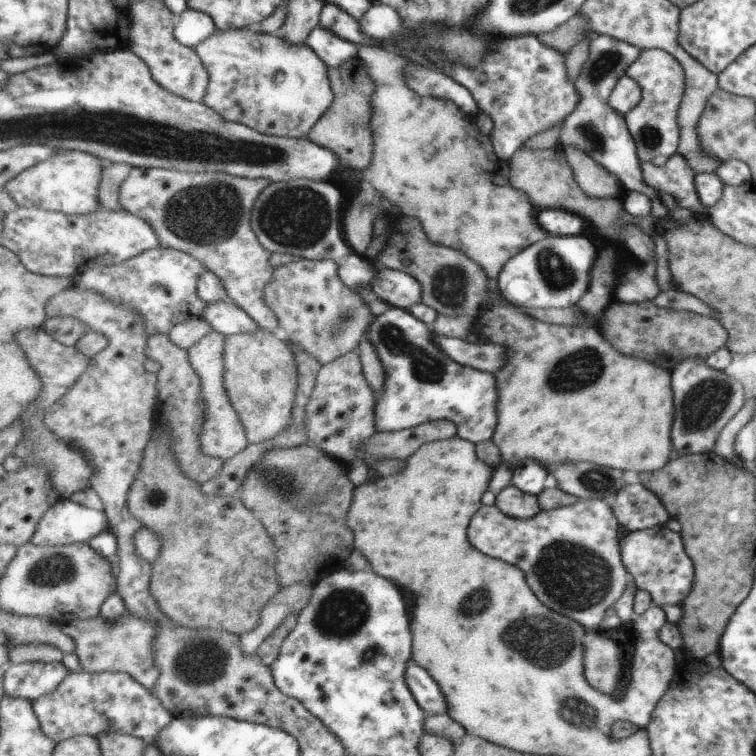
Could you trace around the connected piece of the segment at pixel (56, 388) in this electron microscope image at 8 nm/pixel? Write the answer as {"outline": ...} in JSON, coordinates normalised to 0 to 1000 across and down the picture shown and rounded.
{"outline":[[[48,433],[30,437],[25,442],[25,451],[34,462],[40,481],[50,489],[56,500],[58,512],[50,532],[45,534],[48,542],[66,542],[74,532],[78,532],[85,524],[89,524],[108,501],[108,497],[116,492],[123,474],[103,463],[102,458],[87,458],[78,451],[71,450],[60,437],[60,434]]]}

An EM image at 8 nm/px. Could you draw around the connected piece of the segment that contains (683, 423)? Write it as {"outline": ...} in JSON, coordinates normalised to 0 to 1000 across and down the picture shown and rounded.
{"outline":[[[905,474],[892,484],[889,519],[892,519],[892,558],[886,579],[894,602],[931,602],[946,593],[954,571],[963,567],[971,542],[981,537],[981,513],[966,513],[963,497],[955,489],[934,484],[934,474]]]}

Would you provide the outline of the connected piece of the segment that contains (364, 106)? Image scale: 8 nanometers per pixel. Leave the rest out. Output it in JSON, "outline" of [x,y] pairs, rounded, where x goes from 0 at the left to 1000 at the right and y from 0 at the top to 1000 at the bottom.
{"outline":[[[478,79],[474,81],[472,86],[462,86],[458,91],[438,90],[434,91],[434,95],[437,95],[438,118],[442,119],[443,135],[403,184],[442,201],[466,222],[483,225],[495,214],[492,164],[496,111],[492,108],[492,103],[487,101],[487,93]]]}

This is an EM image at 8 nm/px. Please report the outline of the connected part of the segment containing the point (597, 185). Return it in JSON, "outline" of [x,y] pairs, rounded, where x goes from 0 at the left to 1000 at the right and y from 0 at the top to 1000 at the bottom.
{"outline":[[[749,196],[749,206],[757,214],[759,230],[762,230],[762,241],[783,257],[796,257],[802,254],[804,259],[817,259],[823,254],[820,249],[819,235],[815,235],[810,228],[804,228],[799,220],[788,217],[788,212],[783,212],[775,201],[770,201],[767,196]]]}

